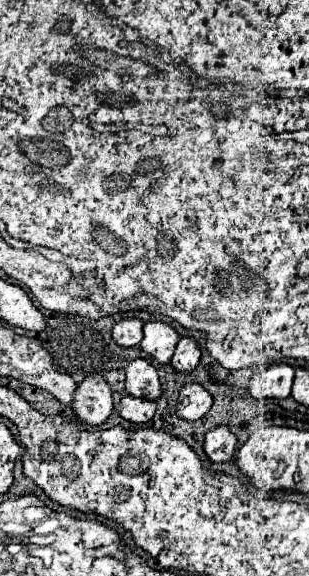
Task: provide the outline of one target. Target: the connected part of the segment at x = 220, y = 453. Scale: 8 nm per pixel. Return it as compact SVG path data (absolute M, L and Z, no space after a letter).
M217 427L205 435L205 455L211 463L231 461L237 449L237 437L227 427Z

